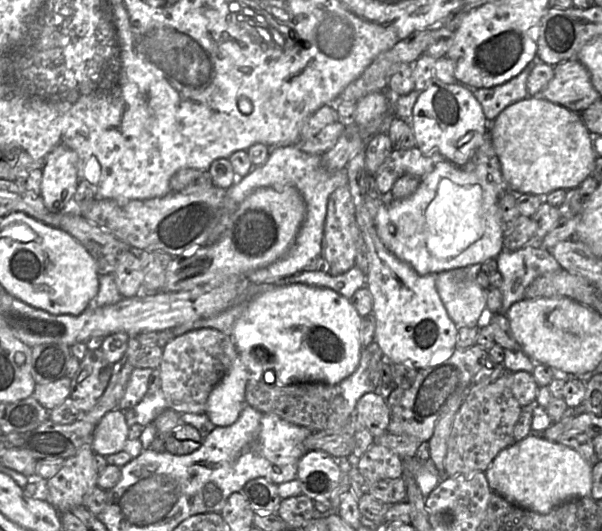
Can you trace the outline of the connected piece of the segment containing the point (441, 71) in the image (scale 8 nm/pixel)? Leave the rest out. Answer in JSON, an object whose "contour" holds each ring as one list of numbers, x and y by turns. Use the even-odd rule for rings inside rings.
{"contour":[[423,54,412,66,416,91,423,91,434,79,447,84,459,83,455,74,455,62,447,56,433,58]]}

